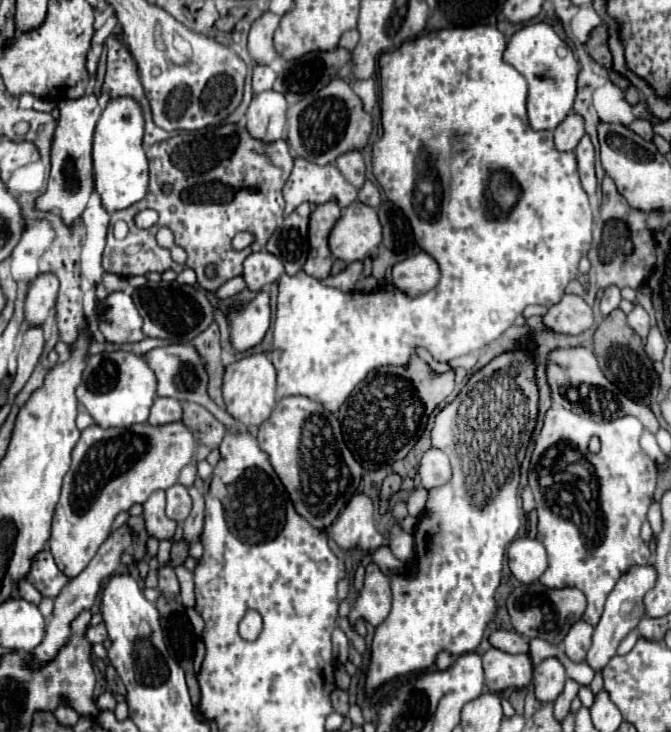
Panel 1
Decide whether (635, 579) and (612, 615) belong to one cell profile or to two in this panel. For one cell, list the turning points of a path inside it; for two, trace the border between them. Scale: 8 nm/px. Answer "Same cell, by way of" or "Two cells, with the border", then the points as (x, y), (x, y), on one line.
Same cell, by way of (616, 604)

